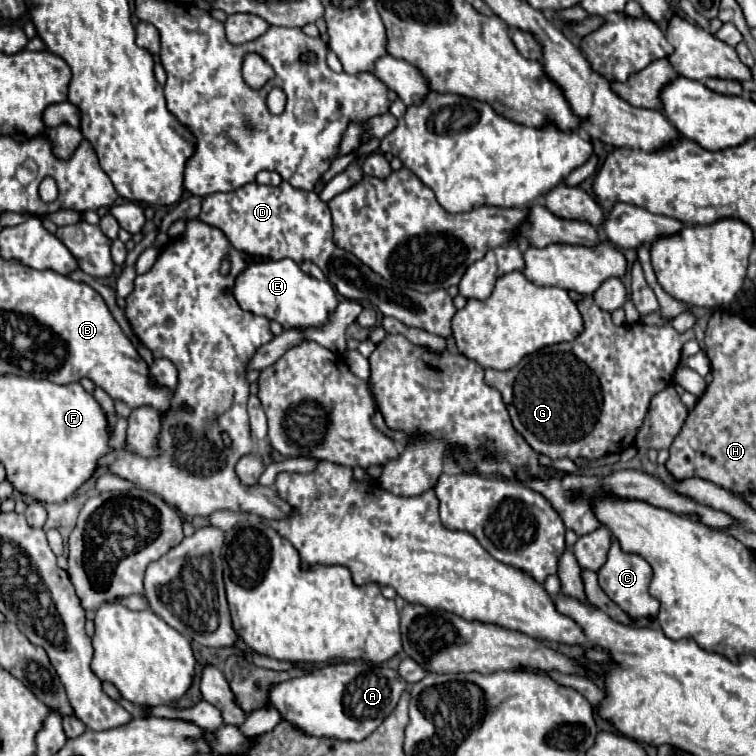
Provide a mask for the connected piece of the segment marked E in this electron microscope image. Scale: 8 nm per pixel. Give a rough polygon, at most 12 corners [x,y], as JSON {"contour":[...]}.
{"contour":[[293,259],[251,263],[233,295],[283,329],[321,329],[337,309],[329,281]]}

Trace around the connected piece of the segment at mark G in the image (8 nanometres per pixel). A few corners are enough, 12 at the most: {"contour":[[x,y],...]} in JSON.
{"contour":[[693,329],[585,331],[485,369],[513,427],[551,459],[633,447]]}

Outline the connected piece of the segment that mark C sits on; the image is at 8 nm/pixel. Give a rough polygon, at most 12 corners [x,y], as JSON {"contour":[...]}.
{"contour":[[613,539],[601,589],[635,619],[659,613],[651,565]]}

